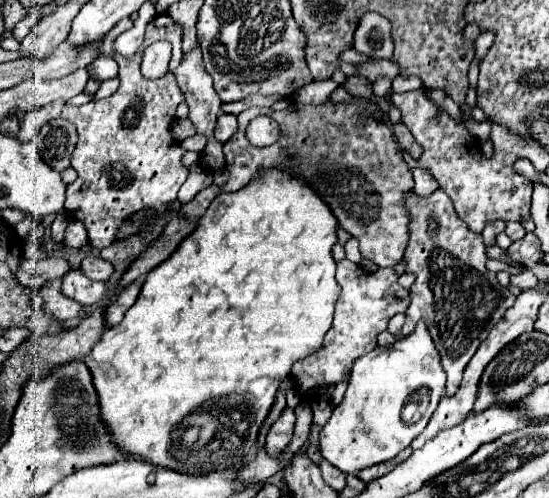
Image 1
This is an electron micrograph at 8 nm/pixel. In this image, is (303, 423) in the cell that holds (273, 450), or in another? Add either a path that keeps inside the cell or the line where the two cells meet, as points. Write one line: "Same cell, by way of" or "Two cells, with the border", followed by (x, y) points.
Two cells, with the border (287, 452), (289, 444), (291, 443), (291, 440), (294, 436), (294, 427), (296, 422), (296, 415), (294, 409)

